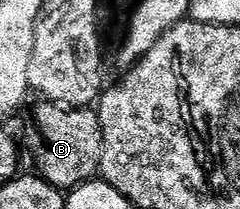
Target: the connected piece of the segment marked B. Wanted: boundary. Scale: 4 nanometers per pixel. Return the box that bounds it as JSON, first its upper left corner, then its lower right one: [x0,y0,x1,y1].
[27,109,99,193]

